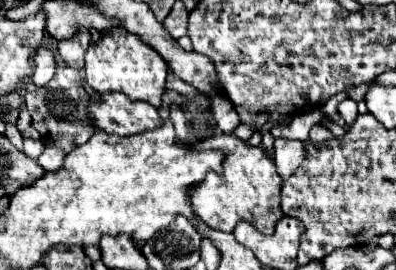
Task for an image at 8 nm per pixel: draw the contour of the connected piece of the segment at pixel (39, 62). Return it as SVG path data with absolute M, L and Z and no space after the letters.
M40 47L34 53L34 75L30 77L30 81L34 85L46 85L54 75L54 67L56 67L54 53L46 47Z

